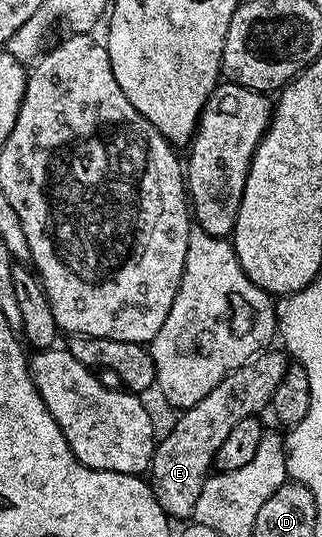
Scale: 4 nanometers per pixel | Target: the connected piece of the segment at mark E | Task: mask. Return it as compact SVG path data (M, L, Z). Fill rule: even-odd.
M270 349L251 359L247 364L235 368L199 404L190 410L180 411L176 415L177 423L169 430L165 439L158 441L153 448L153 457L147 466L147 481L153 490L159 508L170 520L177 518L192 519L199 492L205 479L215 466L215 459L223 440L242 420L258 417L261 409L268 407L275 396L275 388L283 381L283 372L287 372L290 359L284 349Z

